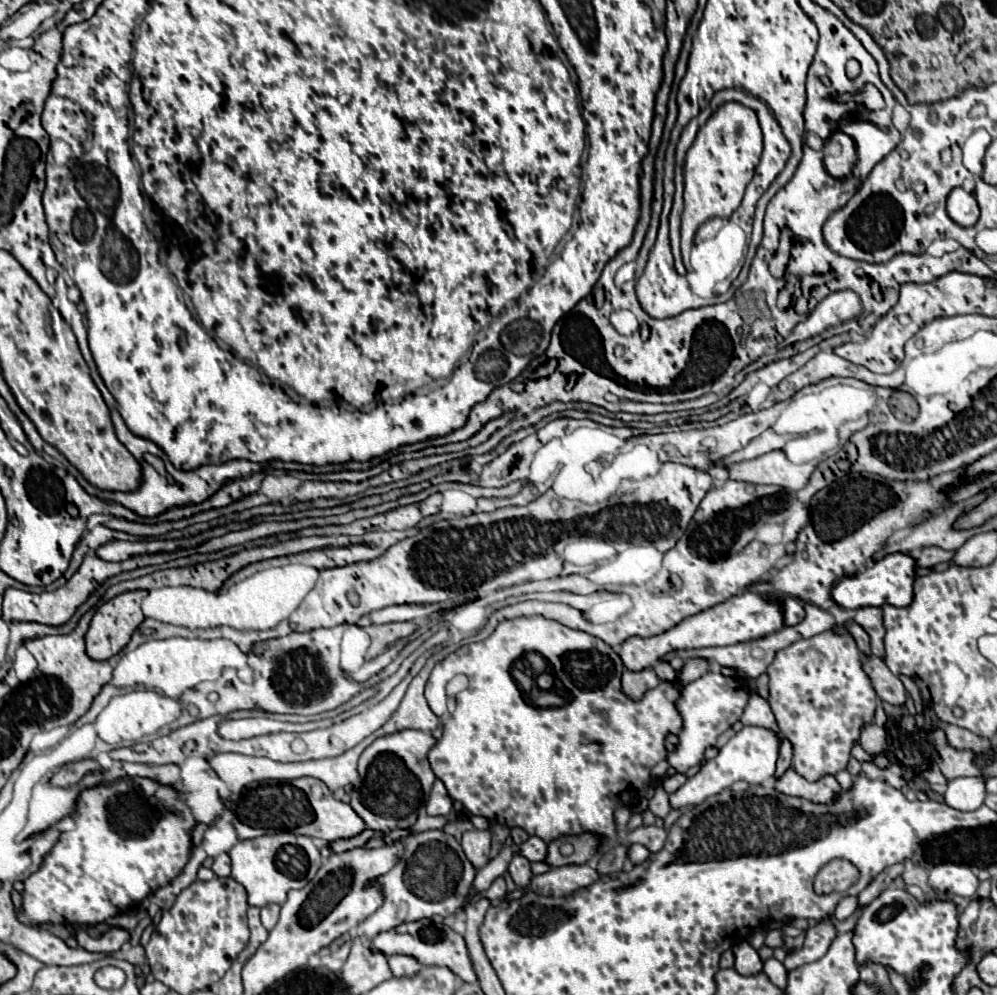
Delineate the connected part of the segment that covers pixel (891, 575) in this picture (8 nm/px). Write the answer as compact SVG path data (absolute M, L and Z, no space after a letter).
M888 554L882 560L874 562L862 572L856 572L854 576L844 576L834 582L830 596L832 600L844 608L844 610L856 610L862 606L908 606L912 602L912 584L914 584L914 570L916 564L908 554Z

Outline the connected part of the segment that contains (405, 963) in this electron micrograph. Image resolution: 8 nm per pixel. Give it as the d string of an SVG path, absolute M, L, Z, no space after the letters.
M390 956L388 958L390 970L396 978L404 978L404 976L414 976L420 972L422 964L418 960L412 960L410 956Z

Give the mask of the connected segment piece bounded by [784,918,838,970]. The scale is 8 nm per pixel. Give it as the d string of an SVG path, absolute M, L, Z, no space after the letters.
M822 918L816 926L812 926L812 932L808 930L806 932L806 940L804 940L804 946L796 952L790 952L784 960L784 966L788 970L792 968L798 968L806 962L814 962L818 960L820 956L824 956L824 952L828 952L832 940L838 936L838 930L836 926L830 922L830 918Z

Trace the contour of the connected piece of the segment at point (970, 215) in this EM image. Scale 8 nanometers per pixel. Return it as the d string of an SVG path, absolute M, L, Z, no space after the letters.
M954 188L948 194L948 202L946 202L946 212L948 216L960 224L960 226L974 226L978 216L980 216L980 208L978 202L974 198L974 194L962 190L962 188Z

